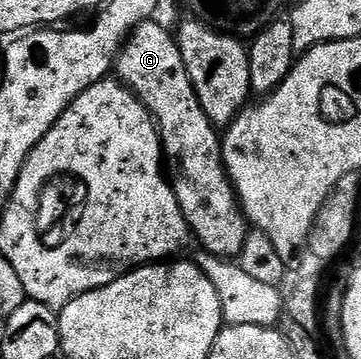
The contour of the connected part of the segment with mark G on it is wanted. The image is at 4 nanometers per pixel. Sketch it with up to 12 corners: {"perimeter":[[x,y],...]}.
{"perimeter":[[132,30],[115,76],[160,131],[189,230],[239,258],[250,232],[221,134],[175,36]]}

